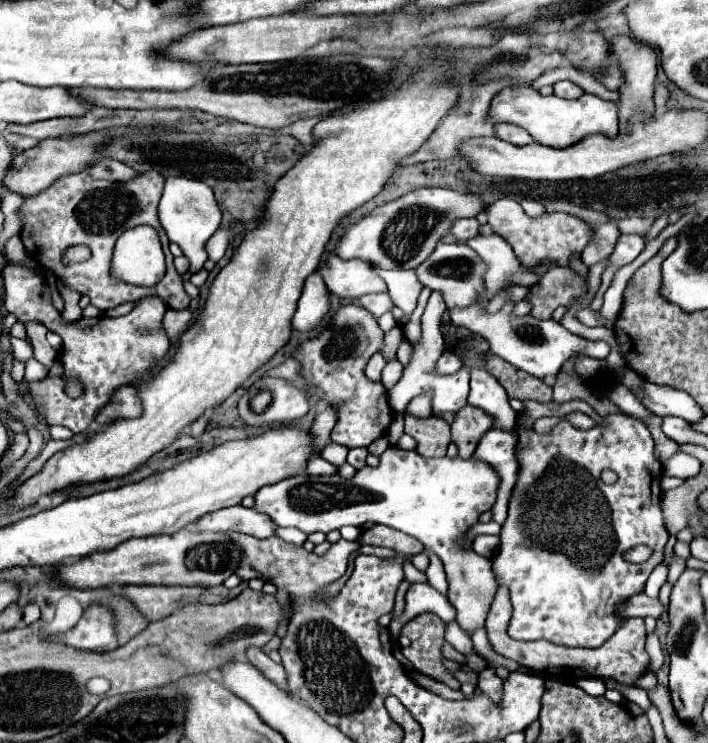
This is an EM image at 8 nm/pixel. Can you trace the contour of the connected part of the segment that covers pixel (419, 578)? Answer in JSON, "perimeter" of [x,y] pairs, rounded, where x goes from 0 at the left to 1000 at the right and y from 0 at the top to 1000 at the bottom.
{"perimeter":[[[579,754],[571,758],[571,771],[572,779],[578,785],[600,785],[603,782],[603,775],[599,770],[589,767]]]}

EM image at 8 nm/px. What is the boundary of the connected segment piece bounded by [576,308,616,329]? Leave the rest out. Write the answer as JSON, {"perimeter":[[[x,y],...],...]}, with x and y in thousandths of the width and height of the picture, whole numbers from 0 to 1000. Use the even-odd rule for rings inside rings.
{"perimeter":[[[826,415],[816,419],[816,423],[814,423],[814,427],[822,436],[831,440],[856,440],[860,443],[867,441],[867,436],[870,433],[869,431],[859,432],[853,429],[847,420],[839,420],[833,415]]]}

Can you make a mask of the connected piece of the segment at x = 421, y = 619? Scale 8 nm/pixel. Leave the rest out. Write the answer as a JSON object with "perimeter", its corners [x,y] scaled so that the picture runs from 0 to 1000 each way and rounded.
{"perimeter":[[[593,826],[588,834],[576,837],[568,845],[582,864],[579,872],[571,872],[571,886],[579,888],[582,899],[610,910],[619,918],[627,918],[638,929],[650,929],[650,918],[638,910],[638,904],[627,896],[624,869],[627,869],[627,851],[630,840],[616,826]]]}

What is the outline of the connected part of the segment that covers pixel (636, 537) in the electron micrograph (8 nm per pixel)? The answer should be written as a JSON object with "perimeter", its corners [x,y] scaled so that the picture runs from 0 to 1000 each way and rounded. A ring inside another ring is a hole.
{"perimeter":[[[805,538],[805,541],[797,541],[797,544],[785,544],[785,541],[774,541],[774,544],[763,544],[763,541],[740,541],[743,544],[743,552],[740,557],[732,560],[732,622],[734,622],[734,638],[732,638],[732,649],[726,654],[726,662],[723,662],[723,670],[720,670],[720,681],[718,681],[718,700],[712,703],[709,708],[709,716],[706,716],[706,738],[703,738],[703,746],[701,751],[695,754],[695,764],[698,764],[698,773],[701,773],[701,781],[703,786],[715,786],[718,794],[720,794],[720,805],[723,805],[723,816],[726,816],[726,826],[723,826],[723,834],[720,834],[720,843],[718,843],[718,853],[726,859],[726,861],[763,861],[763,859],[771,859],[777,864],[785,864],[785,867],[797,867],[797,869],[825,869],[825,872],[845,872],[850,869],[870,848],[873,843],[879,843],[881,832],[876,832],[870,826],[873,816],[881,813],[887,805],[893,805],[895,799],[904,799],[910,794],[910,786],[912,786],[912,778],[915,773],[921,770],[921,764],[927,759],[932,759],[938,754],[938,735],[941,735],[941,727],[944,727],[944,716],[938,711],[938,697],[935,697],[935,684],[932,684],[932,668],[935,668],[935,659],[932,659],[932,643],[935,643],[935,624],[924,616],[924,592],[918,587],[918,579],[898,563],[890,563],[884,557],[862,557],[859,560],[859,573],[853,573],[850,563],[842,557],[842,552],[825,541],[825,538]],[[785,552],[811,552],[811,555],[825,555],[831,557],[842,573],[833,576],[833,579],[819,579],[819,576],[811,576],[797,560],[791,560]],[[766,560],[791,560],[791,568],[774,581],[774,584],[760,584],[751,573],[760,563]],[[850,633],[867,633],[873,638],[873,649],[864,651],[864,654],[856,654],[850,646],[847,646],[847,638]],[[898,732],[912,732],[918,740],[921,740],[921,748],[910,756],[910,759],[887,759],[879,754],[879,743],[898,735]]]}

